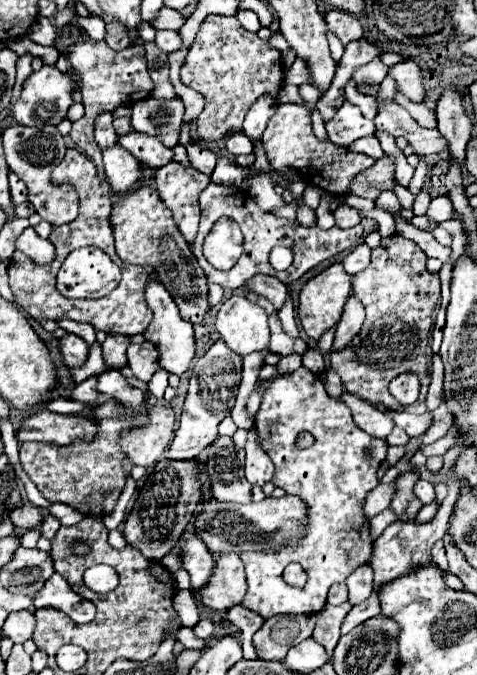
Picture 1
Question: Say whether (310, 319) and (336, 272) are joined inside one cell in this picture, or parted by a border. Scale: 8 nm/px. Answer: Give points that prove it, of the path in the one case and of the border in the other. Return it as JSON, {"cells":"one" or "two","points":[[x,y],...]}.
{"cells":"one","points":[[315,321]]}

